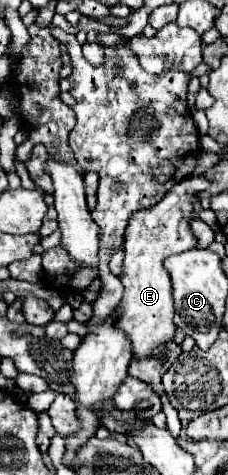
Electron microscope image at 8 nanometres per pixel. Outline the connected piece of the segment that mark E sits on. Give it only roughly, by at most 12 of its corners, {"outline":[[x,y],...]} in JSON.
{"outline":[[186,177],[126,229],[114,327],[134,359],[174,339],[170,255],[196,247]]}

